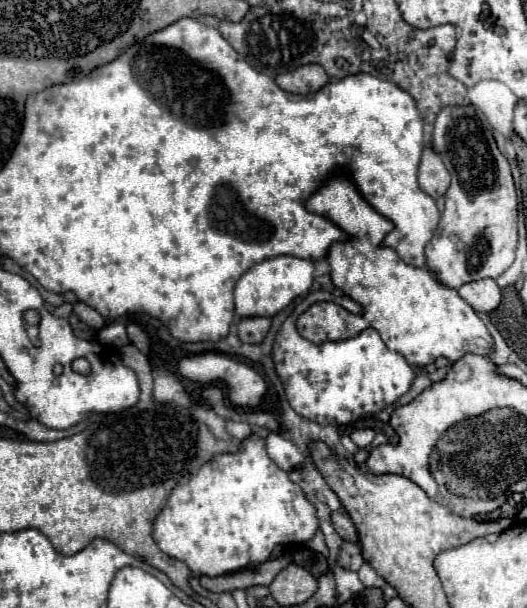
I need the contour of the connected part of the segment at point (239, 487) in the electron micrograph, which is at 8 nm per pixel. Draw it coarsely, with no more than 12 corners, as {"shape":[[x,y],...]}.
{"shape":[[251,435],[177,485],[163,553],[199,575],[263,563],[319,529]]}

